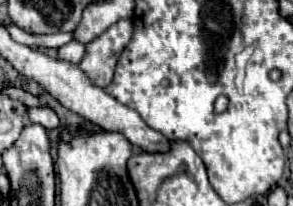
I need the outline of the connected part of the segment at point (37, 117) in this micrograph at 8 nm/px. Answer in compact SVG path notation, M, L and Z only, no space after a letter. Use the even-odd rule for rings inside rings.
M41 105L41 107L31 107L29 109L27 123L41 123L45 129L55 129L55 127L59 127L59 117L51 107Z

